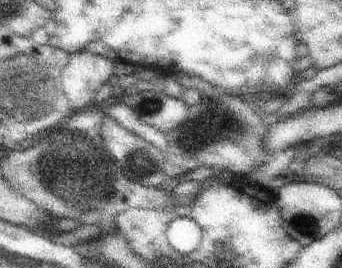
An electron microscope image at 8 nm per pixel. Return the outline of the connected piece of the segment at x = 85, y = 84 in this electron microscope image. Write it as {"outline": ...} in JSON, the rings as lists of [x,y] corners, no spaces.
{"outline":[[[87,50],[70,55],[61,75],[61,86],[73,110],[83,111],[95,105],[92,101],[114,75],[114,65],[115,61]]]}

